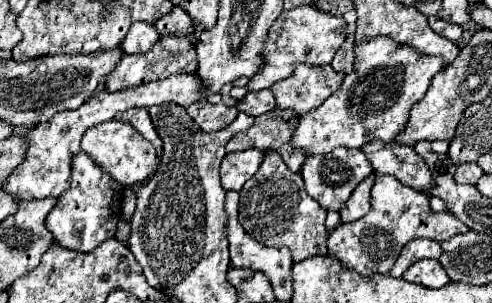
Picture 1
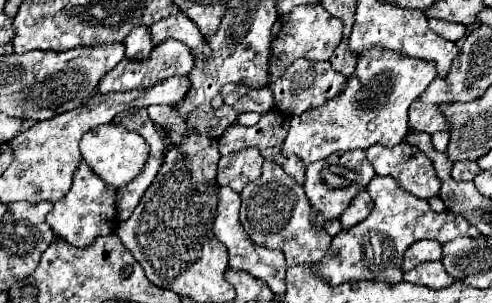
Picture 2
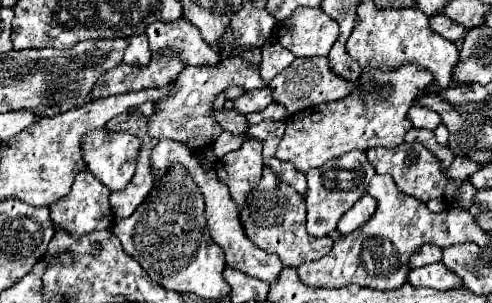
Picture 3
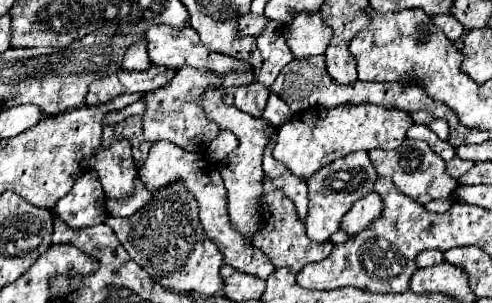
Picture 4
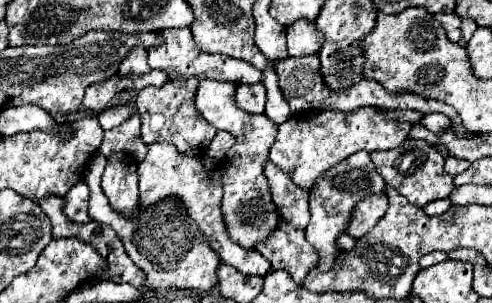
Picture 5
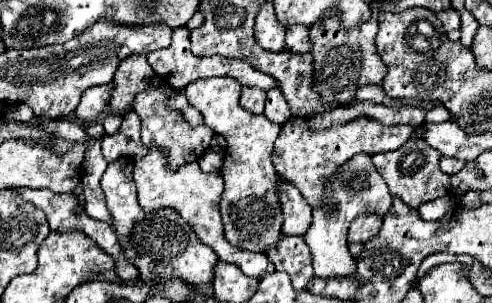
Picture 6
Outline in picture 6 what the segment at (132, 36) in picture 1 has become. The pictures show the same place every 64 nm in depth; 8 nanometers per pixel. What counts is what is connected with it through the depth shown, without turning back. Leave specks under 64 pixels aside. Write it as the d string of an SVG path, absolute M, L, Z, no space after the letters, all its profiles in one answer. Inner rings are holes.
M144 54L128 56L126 60L122 60L122 64L114 76L114 94L110 100L110 110L114 114L126 110L138 92L148 90L150 84L146 80L150 76L154 76L154 72L152 72L150 64L146 62Z

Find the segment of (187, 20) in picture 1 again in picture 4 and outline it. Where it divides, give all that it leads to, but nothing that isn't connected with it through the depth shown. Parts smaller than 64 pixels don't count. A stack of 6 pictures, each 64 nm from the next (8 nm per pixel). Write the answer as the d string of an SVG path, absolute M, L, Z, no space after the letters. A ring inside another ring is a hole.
M156 24L146 32L146 40L148 40L148 54L152 64L162 64L168 68L184 68L184 66L194 66L194 68L206 68L212 70L216 74L224 74L224 72L232 72L232 70L250 70L248 64L224 56L224 54L216 54L212 50L208 50L198 32L192 26L184 26L184 28L174 28L174 26L164 26L164 24Z

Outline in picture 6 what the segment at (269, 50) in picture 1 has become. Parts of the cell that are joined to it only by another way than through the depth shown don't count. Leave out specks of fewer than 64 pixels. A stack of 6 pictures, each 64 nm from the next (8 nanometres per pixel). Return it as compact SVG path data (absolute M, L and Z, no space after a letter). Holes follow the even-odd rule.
M294 24L286 30L286 48L296 54L306 54L312 50L310 42L310 26Z

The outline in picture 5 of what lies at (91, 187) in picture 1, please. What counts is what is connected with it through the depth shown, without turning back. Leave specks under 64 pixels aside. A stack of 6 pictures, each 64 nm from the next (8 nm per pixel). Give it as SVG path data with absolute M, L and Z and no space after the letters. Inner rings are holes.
M80 180L66 196L64 196L64 216L76 224L86 224L90 222L88 214L88 200L90 200L90 190L84 180Z

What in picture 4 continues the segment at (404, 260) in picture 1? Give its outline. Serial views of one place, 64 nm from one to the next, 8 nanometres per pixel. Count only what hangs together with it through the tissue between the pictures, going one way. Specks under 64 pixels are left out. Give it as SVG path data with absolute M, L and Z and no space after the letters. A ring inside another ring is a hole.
M424 250L420 252L420 256L416 256L416 266L434 266L434 264L440 264L444 258L442 258L442 252L440 250Z

